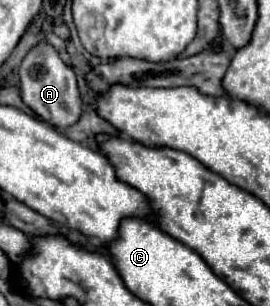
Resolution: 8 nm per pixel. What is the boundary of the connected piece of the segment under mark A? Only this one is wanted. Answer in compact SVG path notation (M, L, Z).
M39 42L37 46L33 46L21 62L19 78L21 78L23 102L43 122L51 124L53 128L69 128L77 124L77 120L81 118L81 96L77 88L77 76L69 66L65 66L65 62L57 56L53 46L45 42Z

